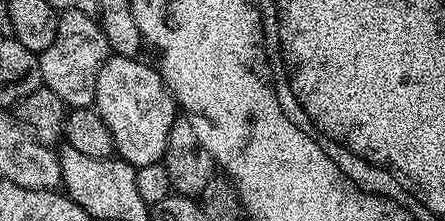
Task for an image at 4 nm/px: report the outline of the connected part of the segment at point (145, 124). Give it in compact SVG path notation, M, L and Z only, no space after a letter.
M109 56L98 73L94 108L110 127L114 149L129 165L149 165L163 158L178 106L159 72L135 57Z

